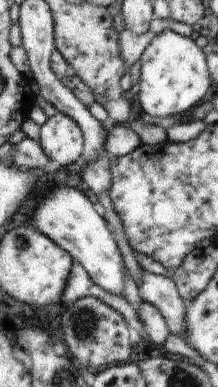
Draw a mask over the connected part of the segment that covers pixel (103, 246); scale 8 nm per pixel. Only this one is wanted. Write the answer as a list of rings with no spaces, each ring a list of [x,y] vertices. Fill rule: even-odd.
[[[82,188],[52,189],[32,214],[32,224],[82,265],[94,284],[119,296],[123,289],[123,256],[112,236],[111,226],[94,209]]]

